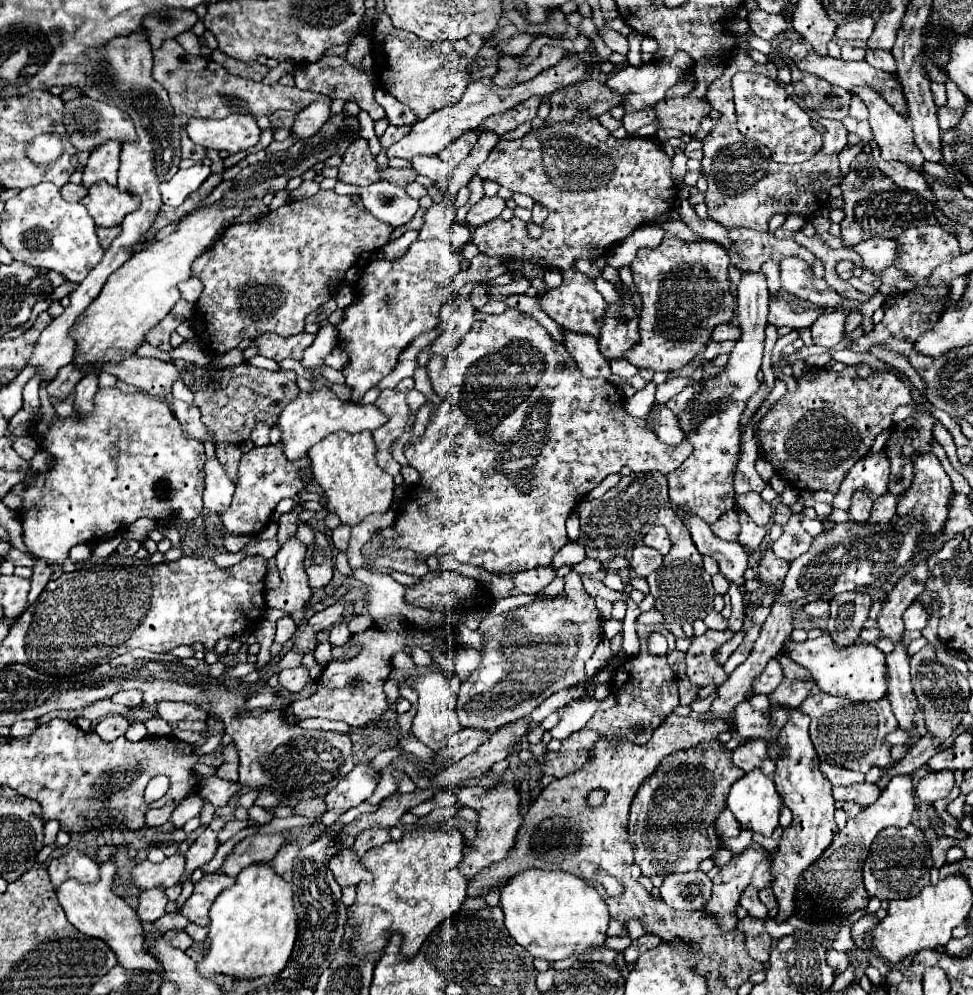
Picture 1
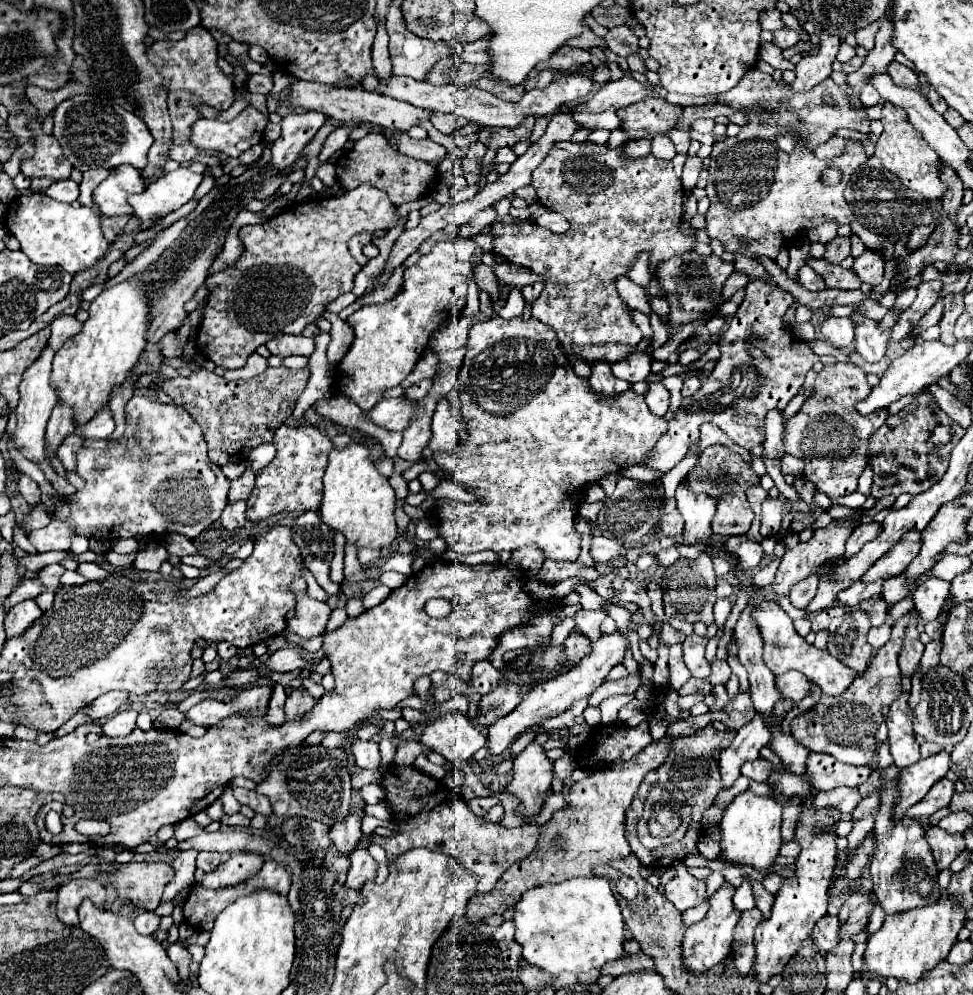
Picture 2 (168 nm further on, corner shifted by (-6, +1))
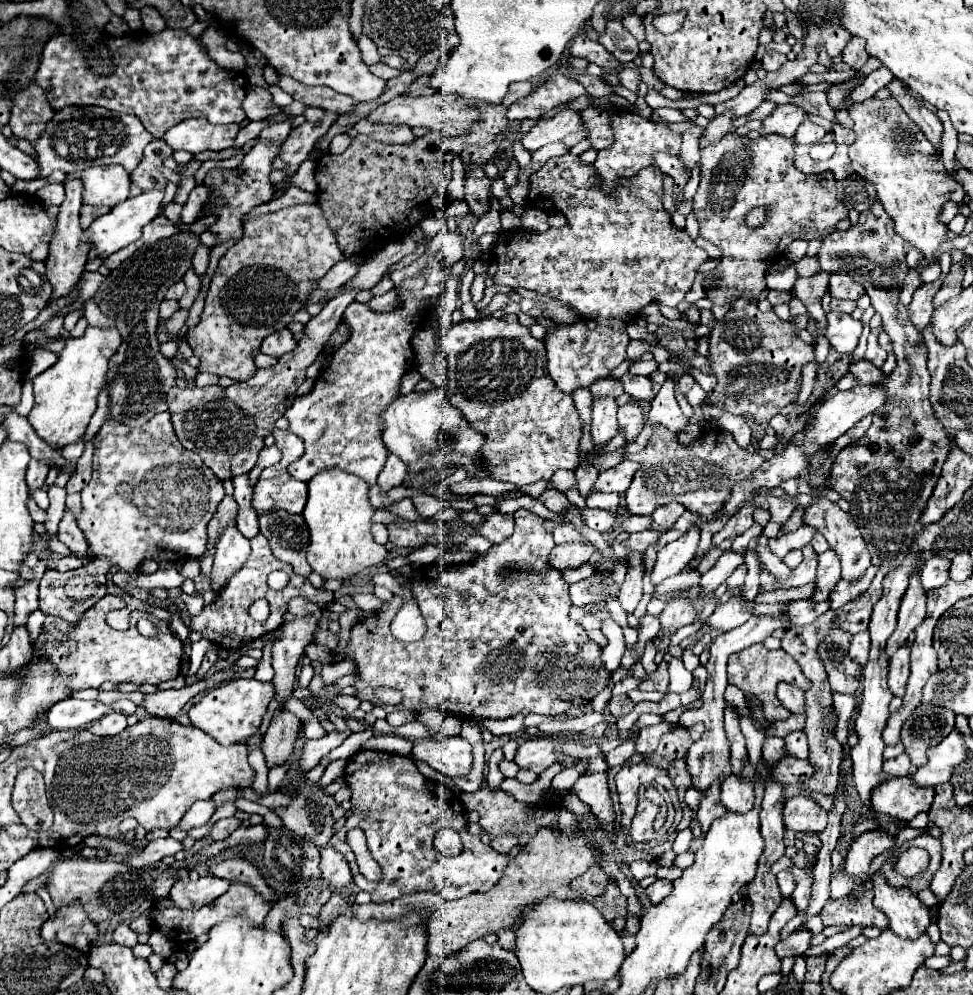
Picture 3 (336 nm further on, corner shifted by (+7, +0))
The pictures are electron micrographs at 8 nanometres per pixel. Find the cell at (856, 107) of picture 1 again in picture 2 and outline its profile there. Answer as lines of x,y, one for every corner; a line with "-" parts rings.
868,85
868,87
864,87
864,91
860,93
860,101
864,103
864,107
872,107
872,105
876,105
876,103
880,101
880,95
878,95
878,91
876,91
872,85

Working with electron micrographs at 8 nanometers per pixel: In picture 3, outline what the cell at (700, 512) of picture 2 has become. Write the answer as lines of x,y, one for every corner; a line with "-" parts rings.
699,528
687,530
675,544
667,544
657,552
657,560
651,572
651,582
657,586
661,580
679,574
695,556
699,546

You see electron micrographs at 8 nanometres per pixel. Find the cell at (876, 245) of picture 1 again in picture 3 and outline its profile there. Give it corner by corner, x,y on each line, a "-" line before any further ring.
831,274
829,292
833,298
839,298
839,300
857,300
865,294
865,288
853,282
851,276
847,274

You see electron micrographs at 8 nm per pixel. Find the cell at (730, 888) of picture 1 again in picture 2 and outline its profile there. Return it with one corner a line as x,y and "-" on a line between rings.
722,883
722,887
710,897
710,909
708,909
706,917
702,921
690,925
684,935
684,965
688,969
692,969
694,973
708,971
710,967
720,963
730,953
732,931
740,917
740,913
736,913
732,907
732,893
734,893
734,887
730,883

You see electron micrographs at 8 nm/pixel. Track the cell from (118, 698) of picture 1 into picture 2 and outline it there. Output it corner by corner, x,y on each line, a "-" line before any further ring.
108,691
90,705
90,715
92,715
92,719
102,719
102,717
118,711
120,705
126,701
128,701
126,691

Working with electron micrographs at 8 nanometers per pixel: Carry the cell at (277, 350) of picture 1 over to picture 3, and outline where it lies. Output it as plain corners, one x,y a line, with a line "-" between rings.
289,328
281,330
281,332
273,332
271,336
267,336
263,340
263,346
261,346
261,352
263,354
269,354
269,356
275,356
275,358
281,358
283,354
291,352
293,348
297,346
293,334

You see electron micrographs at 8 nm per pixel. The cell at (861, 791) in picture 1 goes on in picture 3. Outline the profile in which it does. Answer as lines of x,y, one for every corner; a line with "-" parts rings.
793,796
783,806
783,822
793,832
821,832
827,824
827,812
805,796

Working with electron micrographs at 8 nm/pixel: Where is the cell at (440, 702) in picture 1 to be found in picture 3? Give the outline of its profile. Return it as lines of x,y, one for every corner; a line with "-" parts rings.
423,738
415,742
411,754
449,778
469,776
473,766
473,746
465,738

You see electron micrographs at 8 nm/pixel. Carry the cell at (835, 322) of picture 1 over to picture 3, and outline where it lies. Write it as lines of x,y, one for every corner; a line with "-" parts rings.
829,312
827,322
829,322
827,326
829,344
841,354
851,354
859,342
863,324
851,318
851,314
843,314
843,312

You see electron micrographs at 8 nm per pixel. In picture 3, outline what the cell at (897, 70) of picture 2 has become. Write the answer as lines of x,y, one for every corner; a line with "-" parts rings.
895,78
891,86
887,86
891,94
897,98
897,102
903,106
903,110
919,124
919,128
925,132
927,140
939,150
941,146
941,134
943,134
943,124
933,112
929,112
921,102
917,102
913,96
909,96
907,88

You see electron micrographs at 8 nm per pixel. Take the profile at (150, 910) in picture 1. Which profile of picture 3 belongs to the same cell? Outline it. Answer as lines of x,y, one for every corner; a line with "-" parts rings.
121,924
121,926
117,926
117,930
113,932
113,942
133,948
133,946
137,944
137,934
135,934
127,924

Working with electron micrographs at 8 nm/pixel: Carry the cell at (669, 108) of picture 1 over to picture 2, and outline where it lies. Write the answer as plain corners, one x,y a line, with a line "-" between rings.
648,97
618,111
618,117
622,119
622,129
628,137
642,139
646,135
664,135
674,129
682,111
680,105
672,105
662,97

